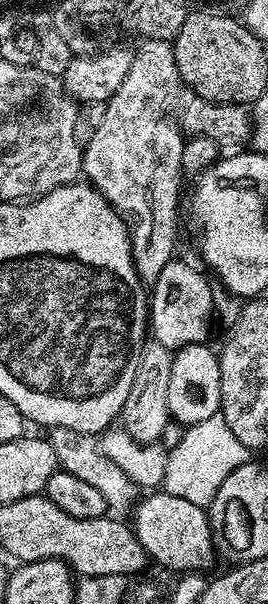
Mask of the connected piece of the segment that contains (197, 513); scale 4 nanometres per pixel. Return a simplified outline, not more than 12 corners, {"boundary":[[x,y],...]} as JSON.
{"boundary":[[167,491],[135,504],[135,536],[174,574],[217,560],[205,508]]}

